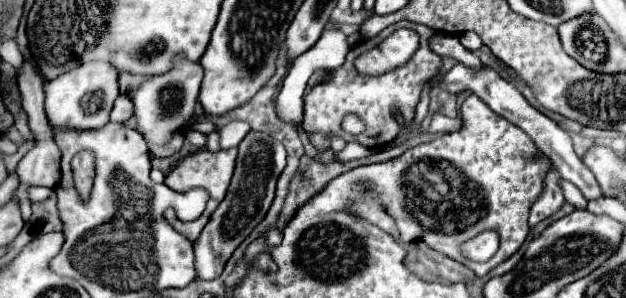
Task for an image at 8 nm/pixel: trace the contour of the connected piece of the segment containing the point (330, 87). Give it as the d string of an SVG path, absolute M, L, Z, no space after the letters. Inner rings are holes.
M398 21L393 25L390 25L386 29L380 32L376 37L372 39L364 39L360 41L358 45L354 45L350 51L348 51L348 57L346 57L346 63L332 71L330 73L330 79L328 81L322 81L318 85L312 87L312 91L304 97L304 123L302 123L302 129L308 134L310 143L318 149L318 151L326 151L330 147L330 135L336 135L336 137L342 137L344 141L356 141L360 145L388 145L392 143L396 137L398 137L398 123L392 119L392 113L390 113L390 107L408 107L408 113L404 111L404 119L408 123L412 123L414 115L416 115L416 105L420 101L420 93L424 89L425 83L431 83L433 77L438 75L438 71L442 69L442 59L439 55L434 53L430 49L430 39L436 35L438 31L426 27L426 25L416 25L416 23L410 23L410 21ZM400 27L408 27L408 29L414 29L418 35L420 35L420 47L416 53L410 58L410 61L405 65L402 65L400 69L392 71L392 73L386 73L386 75L380 75L380 77L362 77L356 73L354 69L354 59L362 53L362 51L368 51L372 49L374 45L378 45L386 37L388 37L396 29ZM348 113L356 113L360 115L360 118L366 123L366 131L360 133L358 137L352 137L348 135L342 127L342 117L348 115Z

